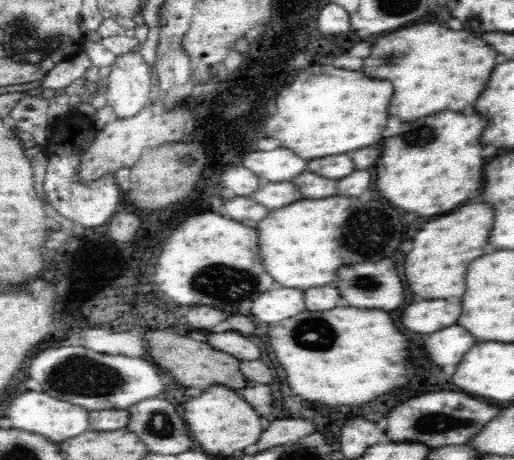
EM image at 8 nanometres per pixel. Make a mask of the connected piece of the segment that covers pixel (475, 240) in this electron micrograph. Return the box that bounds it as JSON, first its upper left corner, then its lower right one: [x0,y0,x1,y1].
[405,203,493,300]

